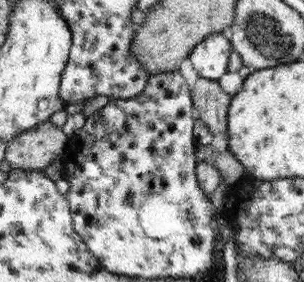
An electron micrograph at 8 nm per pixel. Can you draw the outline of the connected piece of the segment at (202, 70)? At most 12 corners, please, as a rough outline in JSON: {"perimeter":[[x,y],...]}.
{"perimeter":[[208,35],[188,58],[195,75],[217,81],[228,71],[229,39]]}

